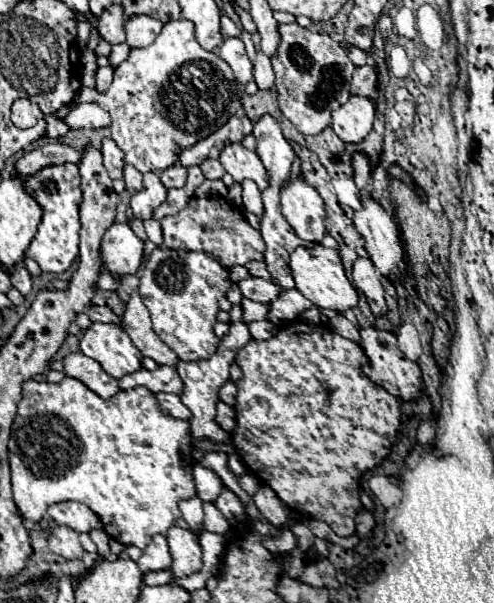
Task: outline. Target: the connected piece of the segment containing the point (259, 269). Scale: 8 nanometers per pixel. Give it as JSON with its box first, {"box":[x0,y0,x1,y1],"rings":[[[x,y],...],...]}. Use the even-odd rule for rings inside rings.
{"box":[245,261,271,279],"rings":[[[249,261],[245,267],[247,267],[249,275],[253,275],[253,277],[261,277],[261,279],[269,279],[271,277],[269,271],[265,269],[265,263],[263,261]]]}

